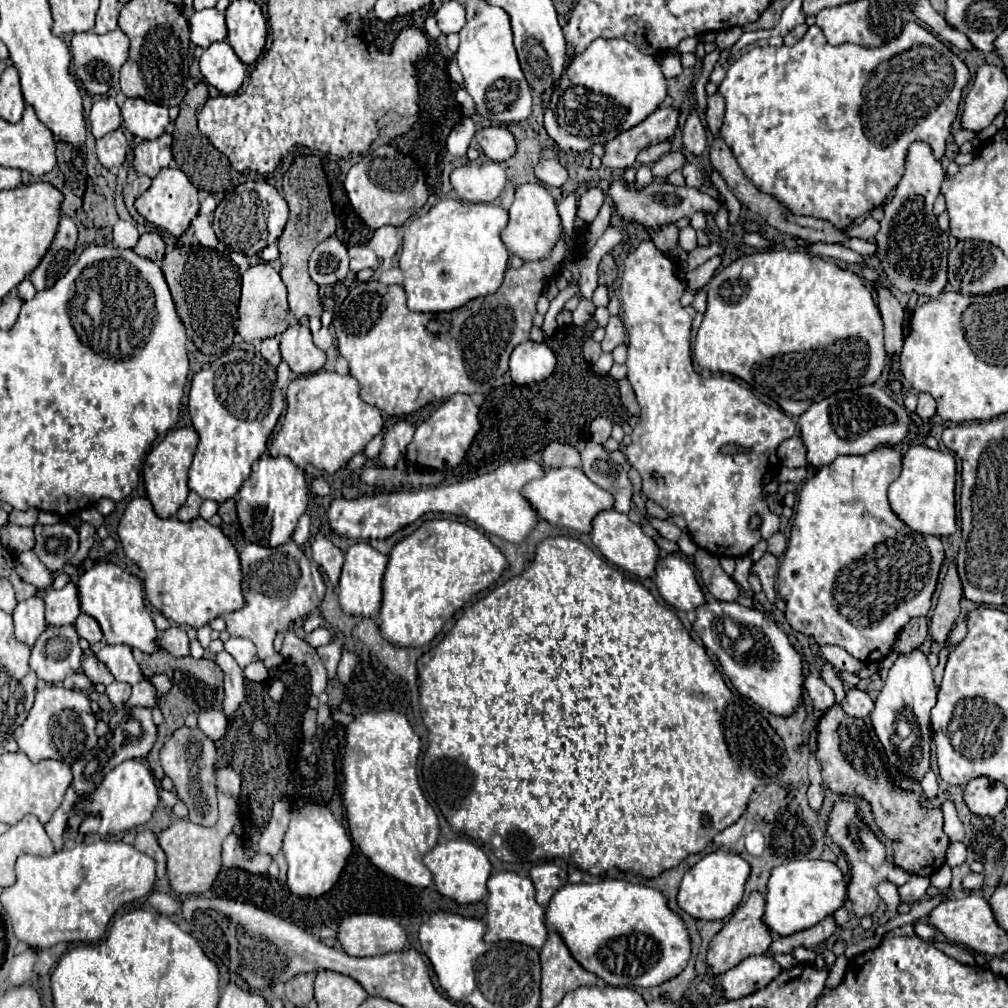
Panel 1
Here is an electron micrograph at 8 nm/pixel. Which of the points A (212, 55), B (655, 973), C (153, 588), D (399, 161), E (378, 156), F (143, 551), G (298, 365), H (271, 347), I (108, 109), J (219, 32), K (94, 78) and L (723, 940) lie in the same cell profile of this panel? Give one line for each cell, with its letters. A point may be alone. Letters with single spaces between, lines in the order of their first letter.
A
B
C F
D E
G
H
I
J
K
L

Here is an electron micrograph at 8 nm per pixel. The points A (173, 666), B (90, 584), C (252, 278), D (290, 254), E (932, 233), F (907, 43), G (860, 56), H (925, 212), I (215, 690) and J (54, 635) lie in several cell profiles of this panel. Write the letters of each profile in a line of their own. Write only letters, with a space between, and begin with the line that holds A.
A I
B
C
D
E H
F G
J

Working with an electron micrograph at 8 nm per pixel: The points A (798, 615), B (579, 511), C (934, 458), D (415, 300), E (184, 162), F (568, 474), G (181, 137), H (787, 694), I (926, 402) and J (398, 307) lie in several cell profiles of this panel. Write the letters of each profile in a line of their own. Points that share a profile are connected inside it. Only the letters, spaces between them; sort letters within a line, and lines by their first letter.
A
B F
C
D
E G
H
I
J

